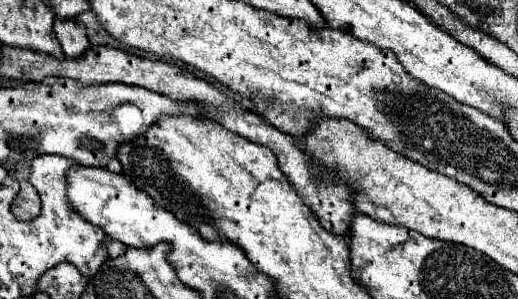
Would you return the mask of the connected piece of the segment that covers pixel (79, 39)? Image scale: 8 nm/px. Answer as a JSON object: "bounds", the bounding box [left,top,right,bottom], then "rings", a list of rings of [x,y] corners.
{"bounds":[53,19,91,59],"rings":[[[55,19],[53,31],[55,31],[57,41],[63,47],[65,57],[69,57],[69,59],[83,55],[83,51],[87,51],[91,47],[89,39],[85,35],[85,27],[81,25],[79,19]]]}

